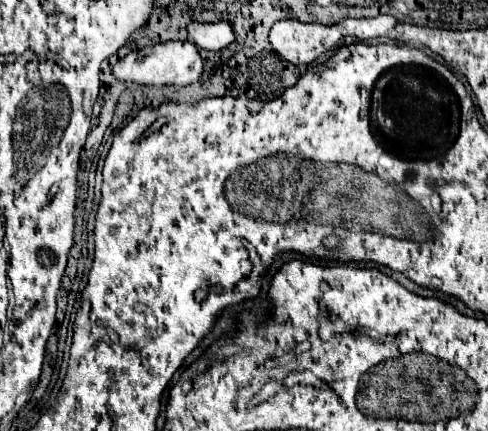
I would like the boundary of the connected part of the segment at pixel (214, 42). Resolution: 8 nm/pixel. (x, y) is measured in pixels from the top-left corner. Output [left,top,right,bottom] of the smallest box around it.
[188,22,234,50]

